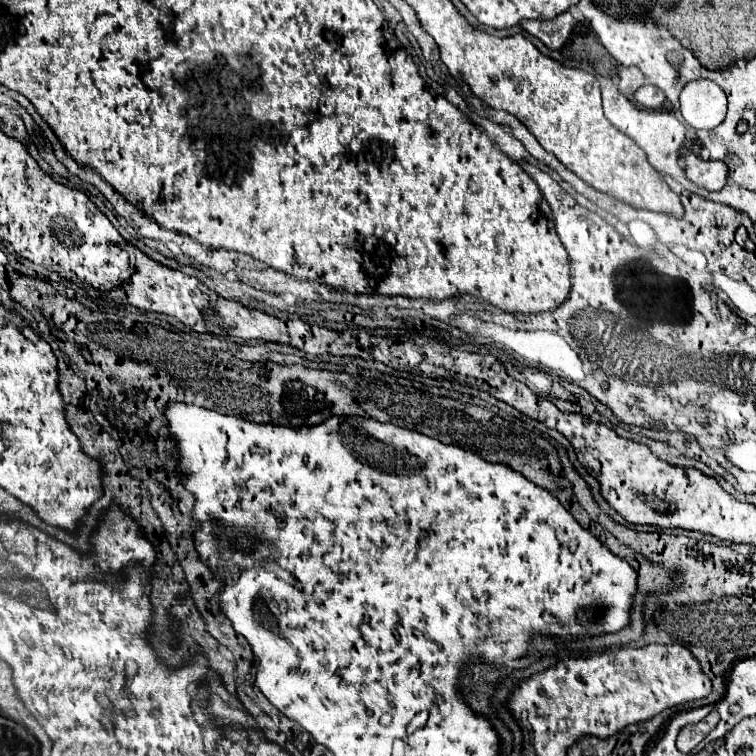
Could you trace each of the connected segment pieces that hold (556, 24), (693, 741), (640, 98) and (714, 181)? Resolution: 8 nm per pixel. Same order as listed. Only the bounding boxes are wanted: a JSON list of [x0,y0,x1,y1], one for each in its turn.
[[521,12,575,50],[677,710,719,752],[635,84,665,108],[685,154,729,190]]

